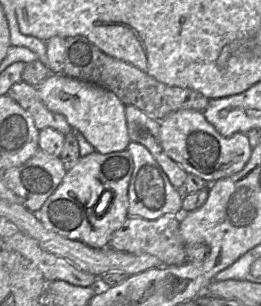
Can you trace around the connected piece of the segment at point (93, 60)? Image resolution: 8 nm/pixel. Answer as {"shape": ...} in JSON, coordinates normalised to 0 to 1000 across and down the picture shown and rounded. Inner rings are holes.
{"shape":[[[314,114],[249,124],[241,242],[406,288],[475,343],[510,343],[605,395],[682,359],[778,366],[801,337],[793,317],[747,294],[632,278],[506,209],[402,176]]]}

